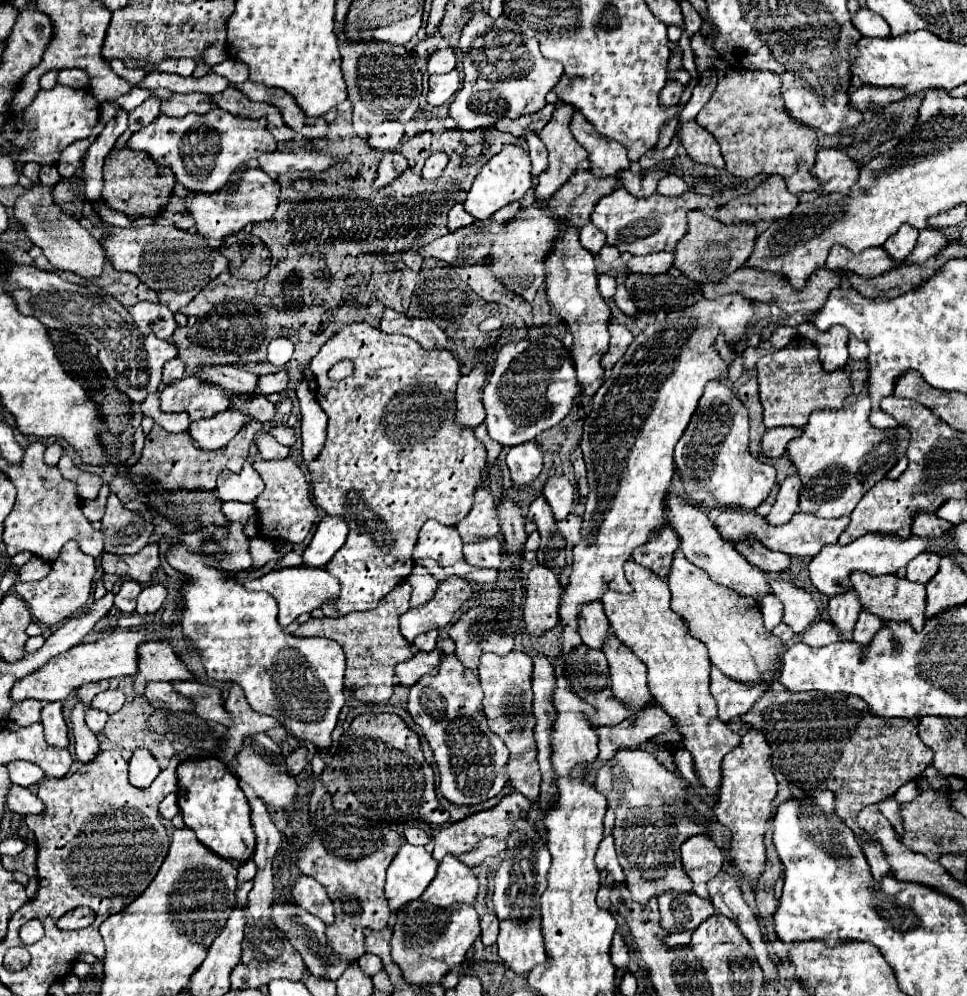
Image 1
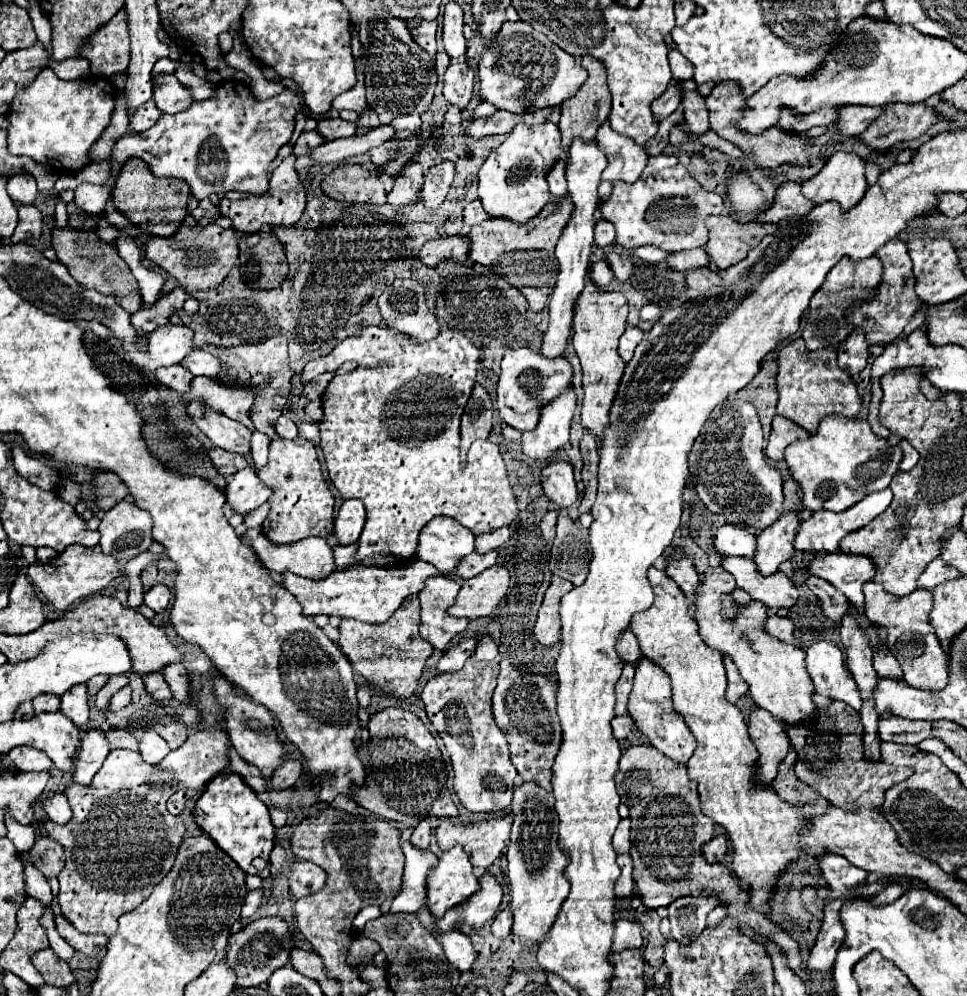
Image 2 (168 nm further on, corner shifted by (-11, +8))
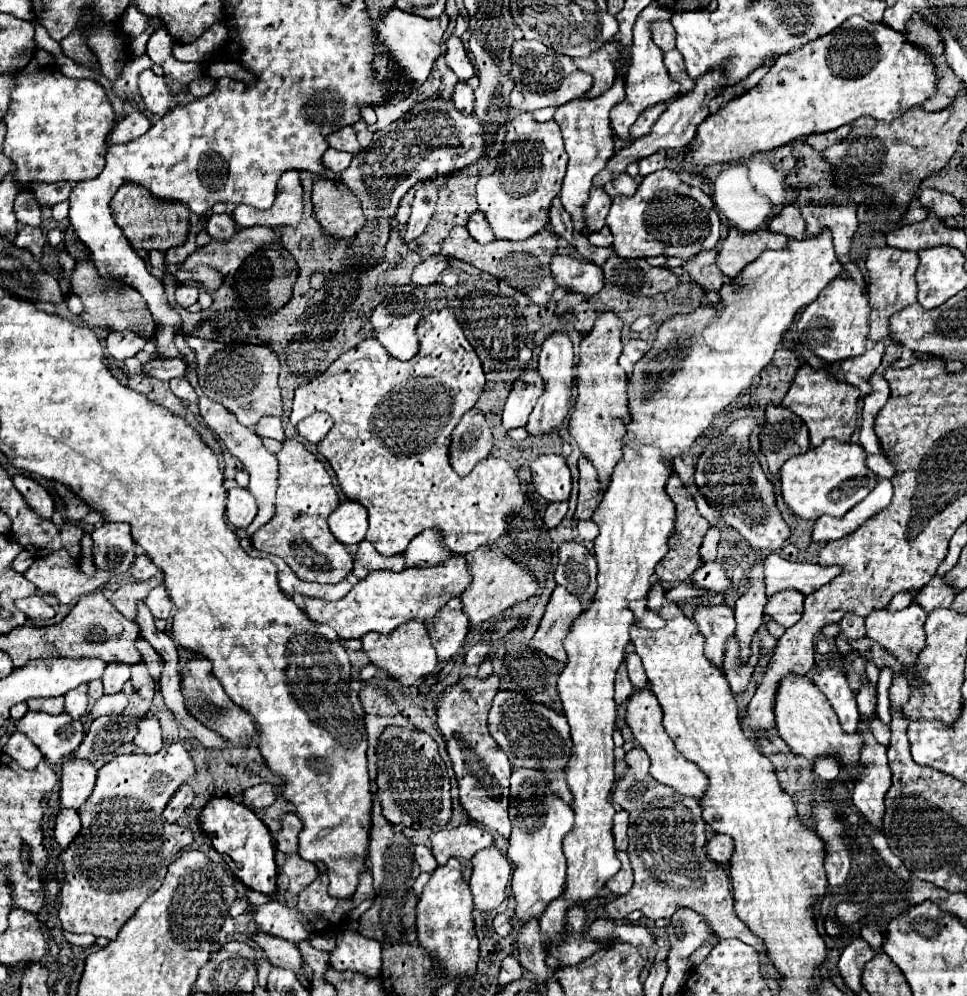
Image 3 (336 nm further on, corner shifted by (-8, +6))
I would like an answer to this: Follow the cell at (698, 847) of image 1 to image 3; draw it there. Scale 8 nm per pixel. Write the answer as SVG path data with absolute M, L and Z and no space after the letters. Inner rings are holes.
M714 835L706 845L708 857L716 863L728 863L732 849L734 849L734 845L732 845L732 839L728 835Z

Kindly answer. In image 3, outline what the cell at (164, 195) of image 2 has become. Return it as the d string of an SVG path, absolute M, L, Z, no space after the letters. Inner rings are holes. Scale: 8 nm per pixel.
M124 183L116 191L116 195L110 201L110 211L112 211L116 225L122 229L124 237L138 251L140 249L166 251L170 247L182 245L188 233L190 211L188 207L184 207L184 203L168 203L166 199L156 199L154 195L150 195L150 191L134 183Z

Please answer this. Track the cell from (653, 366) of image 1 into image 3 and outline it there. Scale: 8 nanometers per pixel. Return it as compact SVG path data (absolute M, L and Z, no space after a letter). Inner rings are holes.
M822 227L818 235L806 237L802 241L790 239L784 249L764 251L756 261L748 263L744 271L734 277L732 285L722 285L720 299L714 305L704 305L686 315L672 315L666 319L656 333L654 345L644 359L640 359L628 377L628 411L630 423L626 423L624 437L624 455L610 475L608 487L602 491L602 499L592 515L592 521L598 525L600 533L594 539L594 555L598 561L598 589L588 605L570 625L568 635L564 637L564 649L568 655L566 667L558 677L558 693L568 717L570 735L572 735L572 753L568 767L564 767L564 779L572 793L572 811L576 813L574 829L564 839L564 853L568 859L568 877L566 889L560 899L554 899L544 915L540 917L540 931L548 937L544 943L548 967L562 967L560 959L552 955L556 945L566 933L568 911L574 905L592 901L602 893L608 879L616 875L616 851L612 835L612 819L616 815L610 803L610 791L614 785L614 675L626 655L626 645L630 643L628 627L634 623L628 603L646 599L650 591L650 577L656 563L668 553L668 537L674 527L674 503L666 493L666 479L674 469L674 449L678 455L684 455L690 445L700 437L700 433L712 423L714 415L726 409L742 391L752 385L752 379L770 363L776 349L782 345L790 325L794 323L796 313L818 297L818 293L828 285L830 279L838 277L844 271L836 251L832 247L832 235L828 227Z

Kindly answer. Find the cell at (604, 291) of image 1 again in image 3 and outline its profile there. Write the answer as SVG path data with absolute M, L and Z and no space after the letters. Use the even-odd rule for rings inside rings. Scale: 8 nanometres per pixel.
M554 255L550 269L558 287L568 287L570 291L576 291L576 293L596 295L604 285L602 269L584 259Z

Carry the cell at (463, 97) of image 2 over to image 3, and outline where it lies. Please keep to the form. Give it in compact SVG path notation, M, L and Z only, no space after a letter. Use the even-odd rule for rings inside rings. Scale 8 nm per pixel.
M462 81L456 83L454 93L452 93L452 103L458 111L472 113L472 109L474 109L474 91L472 91L470 83L462 83Z

